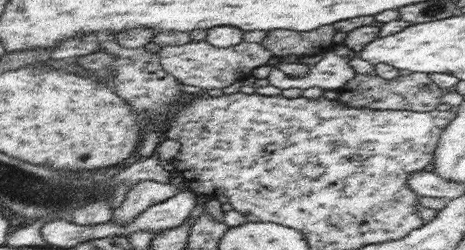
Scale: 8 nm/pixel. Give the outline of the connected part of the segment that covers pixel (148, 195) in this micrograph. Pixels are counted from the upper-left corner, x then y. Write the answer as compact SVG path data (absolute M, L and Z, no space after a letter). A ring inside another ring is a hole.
M155 180L137 182L129 187L123 203L114 209L111 220L121 225L132 222L147 208L161 203L183 190L191 189L186 187L186 184L183 188L177 188L170 183L161 183Z

